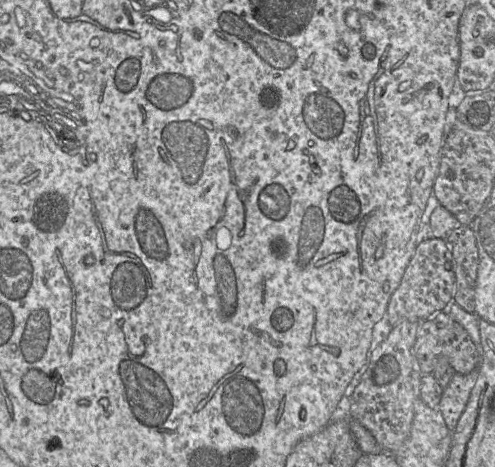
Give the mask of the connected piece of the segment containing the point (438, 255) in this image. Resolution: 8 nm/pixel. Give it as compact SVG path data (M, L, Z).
M431 237L416 245L402 279L390 297L386 316L394 327L406 320L424 321L442 312L449 303L454 303L454 260L447 242Z

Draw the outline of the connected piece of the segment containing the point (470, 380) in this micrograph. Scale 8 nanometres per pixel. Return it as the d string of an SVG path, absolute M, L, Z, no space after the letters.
M477 368L464 375L454 373L450 383L443 390L438 410L450 431L457 426L477 380L477 375Z

